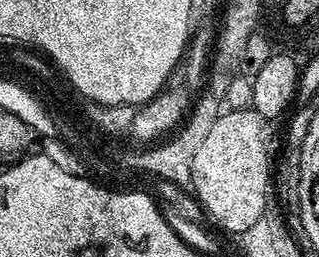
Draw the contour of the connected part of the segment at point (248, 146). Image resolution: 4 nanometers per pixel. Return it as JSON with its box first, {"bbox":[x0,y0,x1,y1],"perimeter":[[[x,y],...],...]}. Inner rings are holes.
{"bbox":[190,108,272,236],"perimeter":[[[253,108],[219,113],[204,144],[196,151],[196,160],[192,160],[190,181],[201,209],[203,206],[214,217],[216,225],[234,236],[242,235],[257,223],[265,198],[272,190],[270,126],[268,119]]]}

